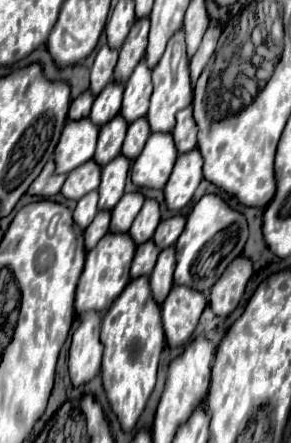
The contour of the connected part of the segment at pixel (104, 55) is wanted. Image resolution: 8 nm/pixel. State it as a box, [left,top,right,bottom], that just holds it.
[91,45,117,95]

